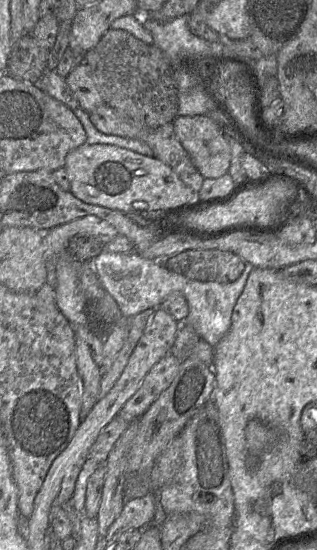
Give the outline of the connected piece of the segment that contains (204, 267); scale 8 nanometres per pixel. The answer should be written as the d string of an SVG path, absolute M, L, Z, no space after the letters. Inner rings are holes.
M216 249L187 250L163 258L160 263L186 278L219 283L237 280L246 265L240 256Z

